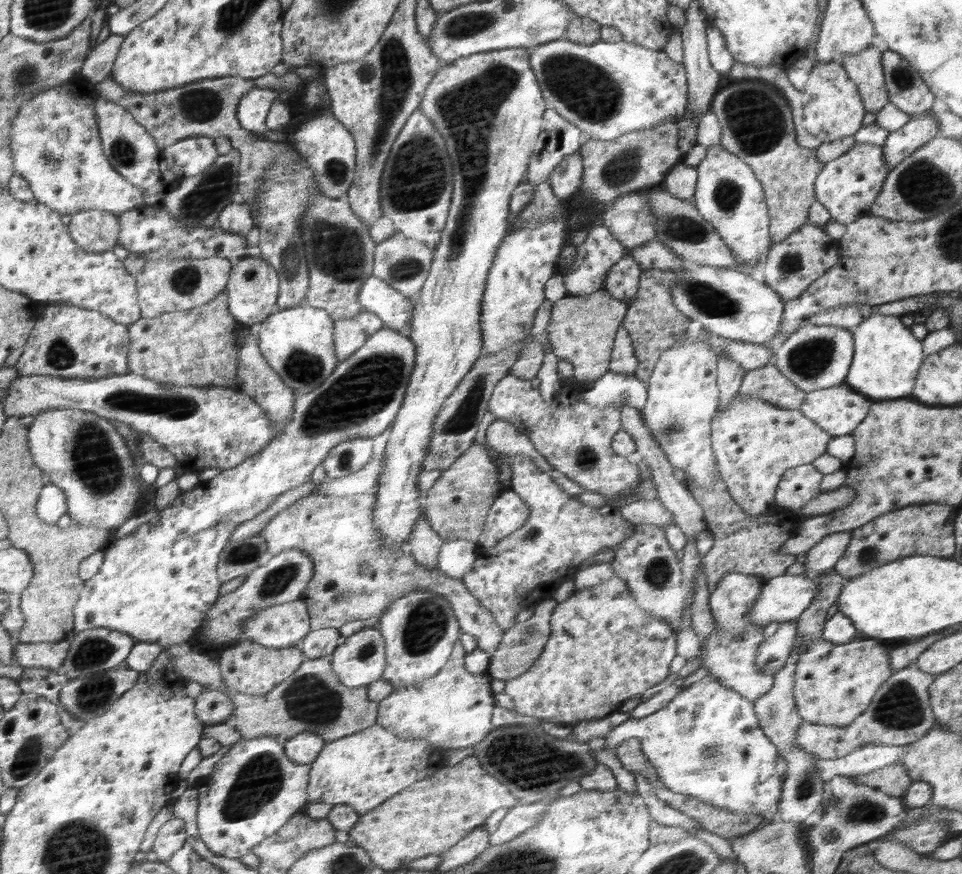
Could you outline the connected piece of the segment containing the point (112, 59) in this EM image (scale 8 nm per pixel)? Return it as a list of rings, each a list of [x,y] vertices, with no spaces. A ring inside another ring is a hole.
[[[111,34],[108,39],[93,49],[82,71],[91,83],[98,86],[112,78],[111,75],[126,38],[127,35]]]

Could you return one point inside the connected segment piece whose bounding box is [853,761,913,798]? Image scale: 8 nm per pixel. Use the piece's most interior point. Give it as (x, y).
(894, 780)

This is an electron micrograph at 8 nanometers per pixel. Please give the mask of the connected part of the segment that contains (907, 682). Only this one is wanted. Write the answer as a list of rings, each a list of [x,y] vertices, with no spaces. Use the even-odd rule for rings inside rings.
[[[912,663],[907,668],[892,673],[892,676],[878,688],[868,708],[848,726],[804,721],[796,736],[796,746],[800,750],[814,754],[816,759],[834,760],[847,757],[856,749],[872,743],[902,746],[919,741],[938,722],[930,704],[930,690],[934,680],[935,675],[920,670],[916,663]]]

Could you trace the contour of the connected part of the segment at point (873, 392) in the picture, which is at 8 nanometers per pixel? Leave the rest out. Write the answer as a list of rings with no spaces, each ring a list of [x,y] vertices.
[[[877,312],[864,318],[852,330],[855,335],[855,354],[844,384],[871,400],[909,398],[926,357],[923,341],[912,334],[911,328],[904,325],[900,317]]]

